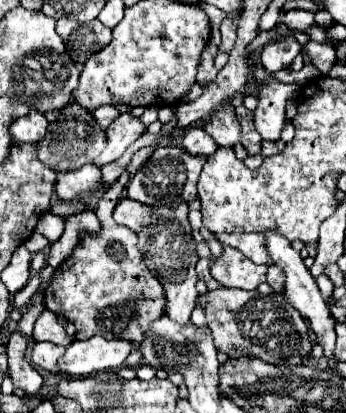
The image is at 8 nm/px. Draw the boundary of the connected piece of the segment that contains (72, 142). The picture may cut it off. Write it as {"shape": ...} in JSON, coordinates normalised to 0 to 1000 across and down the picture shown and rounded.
{"shape":[[[199,252],[176,266],[171,291],[147,295],[136,310],[136,324],[118,344],[107,344],[107,378],[159,416],[199,416],[223,412],[257,392],[269,392],[303,358],[303,320],[263,291],[257,266],[234,262],[228,252]]]}

